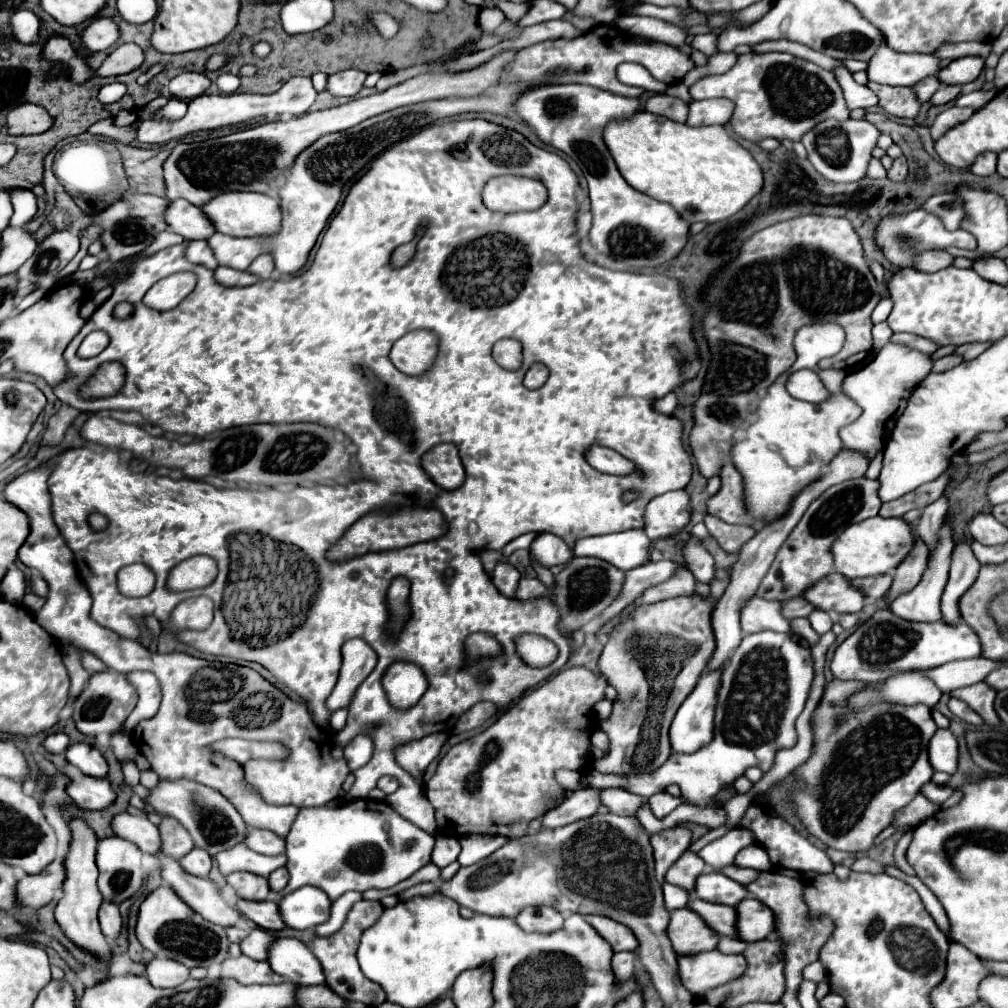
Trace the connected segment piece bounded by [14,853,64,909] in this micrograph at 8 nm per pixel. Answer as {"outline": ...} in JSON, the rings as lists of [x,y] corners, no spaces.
{"outline":[[[60,853],[42,873],[24,875],[22,879],[18,879],[18,883],[14,887],[16,903],[20,907],[38,909],[38,907],[44,907],[48,901],[52,901],[64,881],[64,865],[62,863],[64,863],[64,855]]]}

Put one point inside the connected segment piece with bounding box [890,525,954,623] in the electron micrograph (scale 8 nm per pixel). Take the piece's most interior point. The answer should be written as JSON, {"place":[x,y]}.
{"place":[922,604]}

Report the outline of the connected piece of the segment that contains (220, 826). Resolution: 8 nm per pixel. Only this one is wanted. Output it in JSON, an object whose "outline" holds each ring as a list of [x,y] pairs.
{"outline":[[[160,779],[156,787],[148,789],[146,803],[156,813],[176,819],[192,835],[194,845],[208,851],[212,857],[220,851],[238,845],[238,841],[244,839],[244,829],[248,829],[240,813],[232,807],[232,803],[222,793],[192,779],[176,779],[176,781]]]}

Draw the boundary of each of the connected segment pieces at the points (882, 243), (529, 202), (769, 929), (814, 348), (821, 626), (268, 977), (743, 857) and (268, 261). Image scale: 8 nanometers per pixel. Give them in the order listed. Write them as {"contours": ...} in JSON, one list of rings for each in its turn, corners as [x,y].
{"contours":[[[[914,209],[910,213],[890,213],[888,217],[882,217],[874,229],[874,243],[884,253],[884,257],[898,269],[910,269],[914,265],[914,257],[924,251],[948,247],[976,249],[976,239],[968,231],[948,231],[936,215],[924,209]]],[[[516,175],[494,177],[486,183],[482,191],[484,205],[490,211],[514,213],[514,211],[532,211],[544,205],[548,193],[540,181]]],[[[746,897],[738,905],[738,937],[752,943],[770,937],[776,931],[776,915],[762,901]]],[[[806,325],[796,333],[796,369],[816,369],[816,363],[822,357],[836,355],[844,345],[844,329],[840,325]]],[[[816,609],[808,619],[810,619],[810,623],[812,623],[814,631],[816,631],[816,633],[820,633],[820,635],[824,635],[824,633],[828,633],[828,631],[832,629],[832,619],[830,619],[830,615],[828,615],[826,611]]],[[[246,955],[226,959],[222,963],[222,977],[224,979],[236,979],[242,985],[282,983],[284,981],[284,977],[278,977],[276,973],[272,973],[272,969],[266,961],[254,961]]],[[[748,845],[748,847],[740,849],[736,855],[736,865],[756,869],[756,871],[774,871],[776,869],[770,863],[768,853],[764,853],[764,849],[760,849],[760,845]]],[[[260,255],[260,257],[248,267],[248,273],[256,275],[256,277],[260,277],[260,279],[268,279],[270,273],[272,273],[272,269],[274,269],[274,265],[272,265],[272,257],[268,257],[268,255]]]]}

